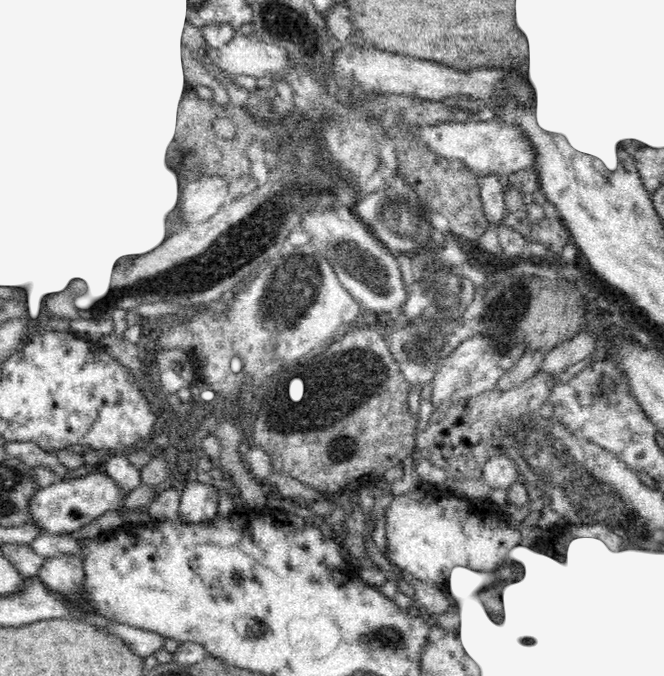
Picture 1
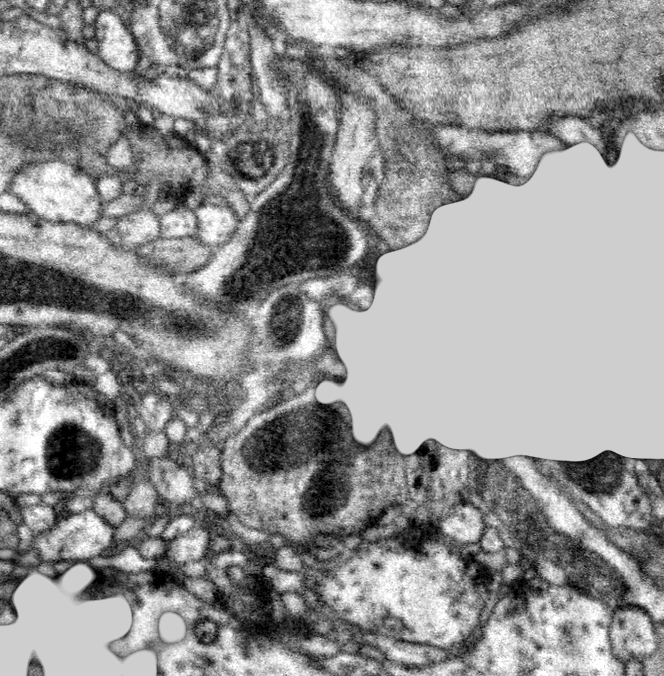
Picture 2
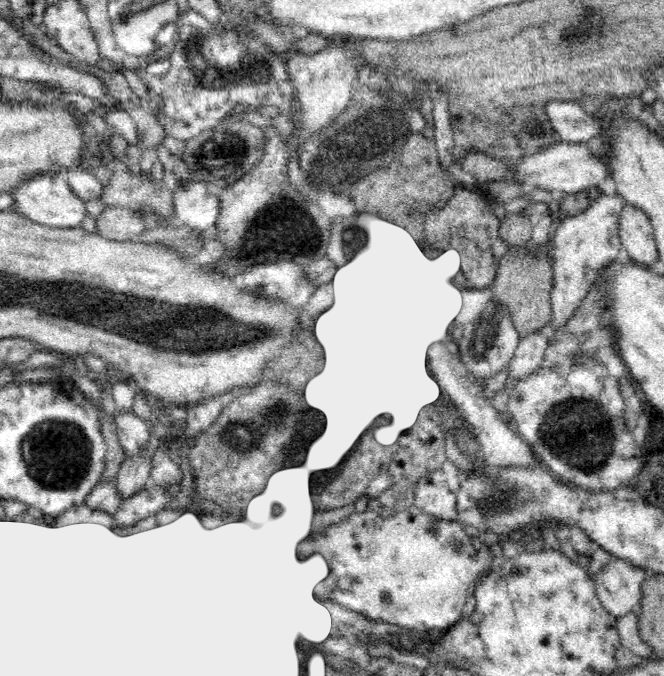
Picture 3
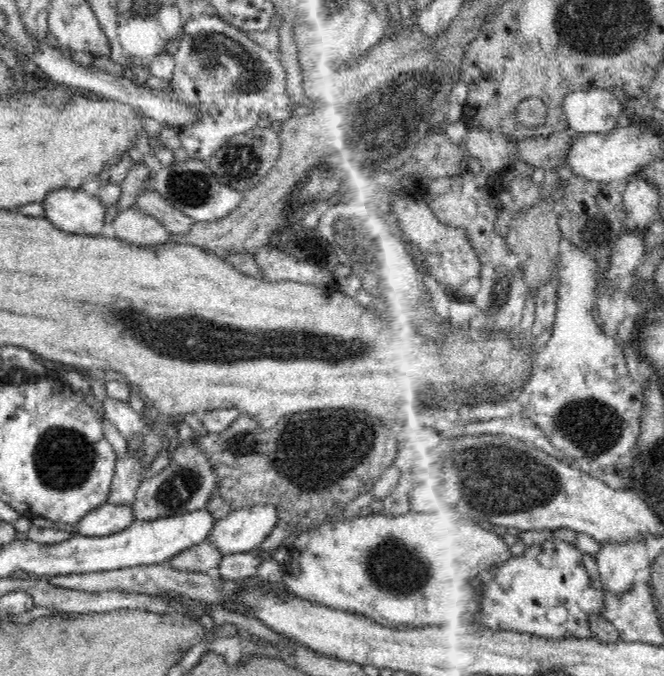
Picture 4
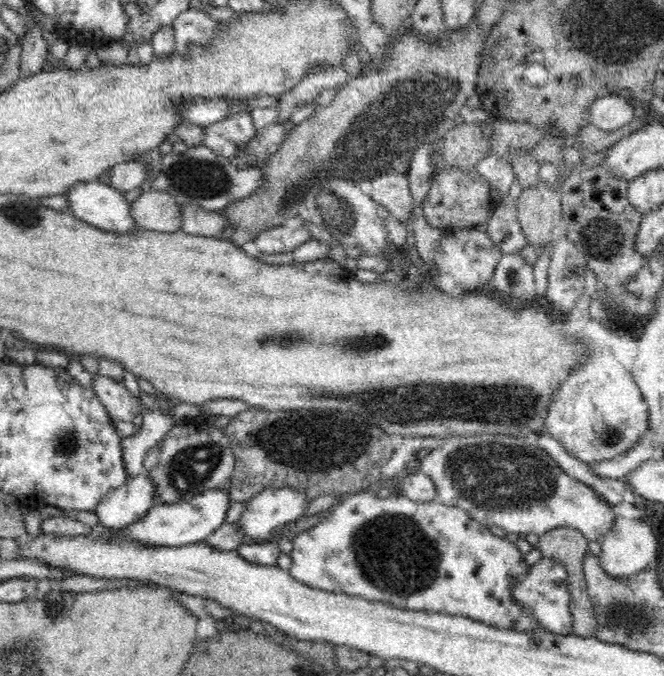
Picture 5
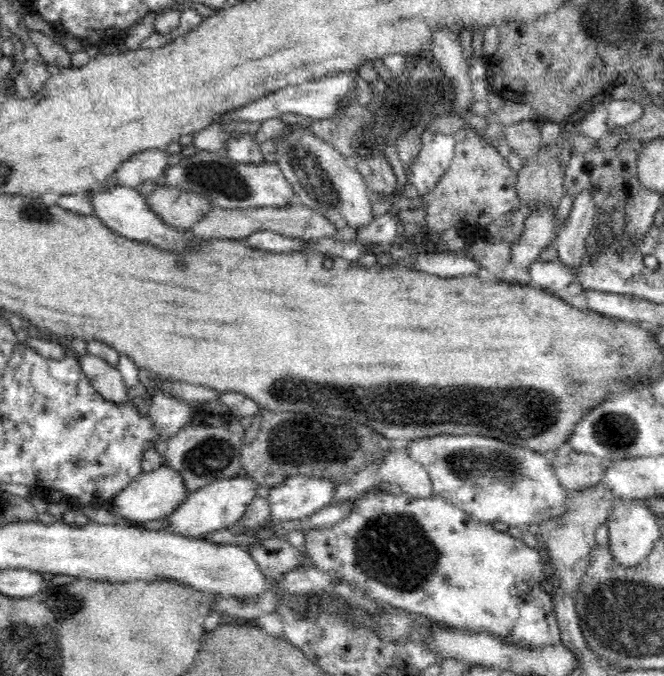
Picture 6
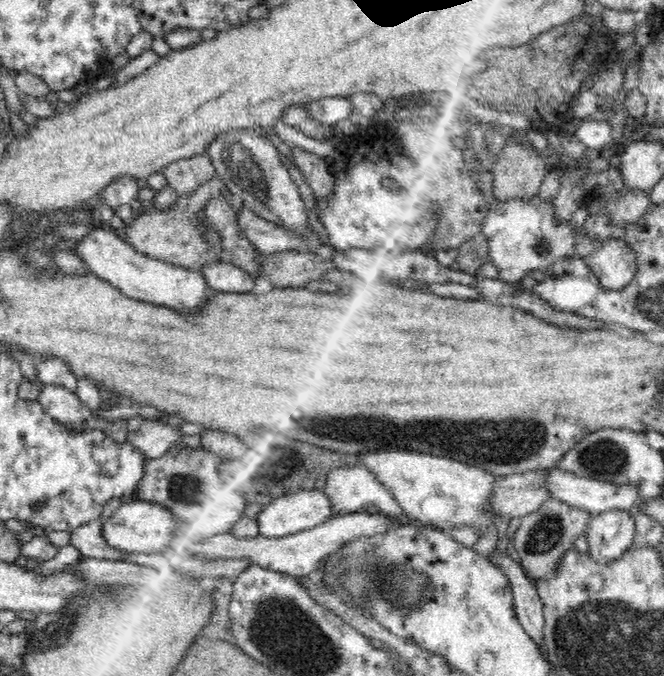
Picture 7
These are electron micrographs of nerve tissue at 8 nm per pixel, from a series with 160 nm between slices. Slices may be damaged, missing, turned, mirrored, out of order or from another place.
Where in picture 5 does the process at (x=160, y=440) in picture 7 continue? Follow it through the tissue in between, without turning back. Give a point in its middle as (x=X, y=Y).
(x=156, y=424)

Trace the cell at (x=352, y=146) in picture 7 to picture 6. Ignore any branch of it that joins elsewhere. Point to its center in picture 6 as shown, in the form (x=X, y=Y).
(x=437, y=155)

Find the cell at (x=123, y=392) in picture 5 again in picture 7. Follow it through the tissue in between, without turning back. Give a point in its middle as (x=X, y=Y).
(x=66, y=407)

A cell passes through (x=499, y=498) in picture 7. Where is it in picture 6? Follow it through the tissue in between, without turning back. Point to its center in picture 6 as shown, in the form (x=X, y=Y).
(x=578, y=471)

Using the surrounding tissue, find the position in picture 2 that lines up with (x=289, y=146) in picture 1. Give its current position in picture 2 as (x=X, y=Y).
(x=274, y=199)

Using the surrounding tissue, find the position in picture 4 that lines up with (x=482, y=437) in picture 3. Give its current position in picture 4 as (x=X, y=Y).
(x=480, y=429)

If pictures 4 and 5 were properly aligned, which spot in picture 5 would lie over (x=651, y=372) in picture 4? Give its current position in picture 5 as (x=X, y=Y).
(x=653, y=380)

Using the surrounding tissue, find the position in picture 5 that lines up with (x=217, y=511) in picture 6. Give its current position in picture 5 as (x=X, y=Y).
(x=217, y=511)

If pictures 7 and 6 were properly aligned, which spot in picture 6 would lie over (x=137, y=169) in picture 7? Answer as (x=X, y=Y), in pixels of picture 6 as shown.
(x=176, y=129)

